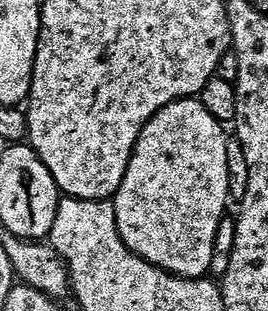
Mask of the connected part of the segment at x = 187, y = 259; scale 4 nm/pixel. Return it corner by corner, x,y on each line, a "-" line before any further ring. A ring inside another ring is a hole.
197,97
181,98
179,102
168,104
142,130
142,138
134,150
134,158
130,162
126,178
112,202
118,216
118,231
121,232
126,246
138,257
145,258
147,262
159,266
162,270
169,270
171,274
176,274
180,278
204,278
211,273
209,270
214,262
214,245
218,242
218,229
222,226
222,217
225,216
226,205
230,202
230,142
226,139
226,130
227,127

